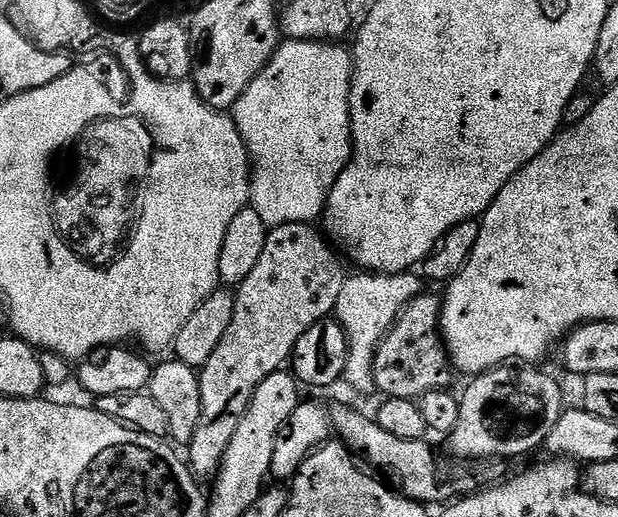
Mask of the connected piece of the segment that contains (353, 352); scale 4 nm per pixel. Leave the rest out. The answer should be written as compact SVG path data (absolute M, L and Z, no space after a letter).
M363 271L362 276L351 275L346 281L340 298L336 298L333 315L340 322L348 338L348 362L344 373L345 383L355 388L355 393L370 394L374 387L374 355L388 330L398 320L398 315L412 302L412 298L423 295L424 280L417 271L397 272L387 276Z

